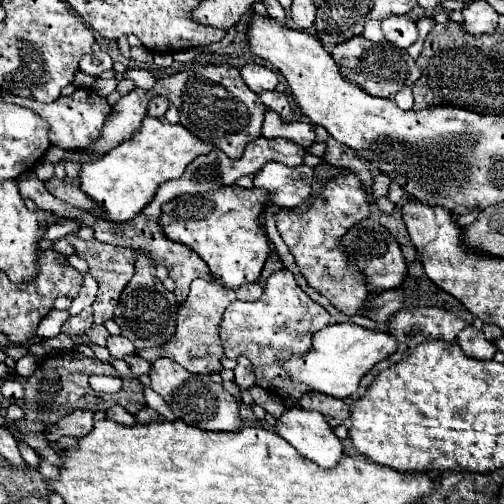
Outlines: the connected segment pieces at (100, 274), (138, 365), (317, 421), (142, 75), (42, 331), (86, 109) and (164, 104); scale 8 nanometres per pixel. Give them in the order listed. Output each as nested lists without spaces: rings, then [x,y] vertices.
[[[68,234],[66,240],[74,246],[76,254],[88,262],[90,274],[96,278],[96,282],[100,286],[100,292],[98,292],[98,296],[92,304],[92,310],[94,310],[94,322],[104,324],[106,320],[114,318],[114,306],[118,304],[118,298],[120,298],[124,286],[130,282],[130,278],[134,274],[134,250],[132,248],[122,248],[122,246],[112,246],[112,244],[102,244],[96,238],[82,240],[74,234]]]
[[[132,354],[132,356],[126,356],[124,358],[124,362],[132,368],[132,372],[136,374],[136,376],[142,376],[142,374],[148,374],[148,370],[150,370],[150,364],[144,360],[144,358],[140,358],[138,354]]]
[[[286,408],[274,424],[276,434],[290,442],[298,454],[322,468],[332,468],[342,456],[342,442],[330,430],[320,412],[304,408]]]
[[[128,69],[126,72],[115,73],[115,78],[116,80],[132,80],[138,88],[144,88],[144,90],[151,90],[156,82],[150,70]]]
[[[52,310],[52,312],[48,312],[48,314],[42,318],[40,326],[38,326],[38,338],[40,338],[40,340],[46,340],[46,338],[58,336],[58,334],[62,332],[62,324],[64,324],[64,320],[66,320],[68,316],[70,316],[70,314],[68,314],[66,310]]]
[[[76,88],[76,92],[72,96],[60,96],[58,100],[50,102],[50,104],[42,104],[42,102],[36,102],[32,98],[18,98],[18,96],[12,96],[8,92],[2,92],[4,100],[8,102],[14,102],[14,104],[20,104],[20,106],[26,106],[30,110],[34,110],[42,120],[48,122],[48,138],[54,146],[60,146],[64,150],[86,150],[90,146],[94,146],[102,134],[102,126],[104,126],[104,120],[106,116],[110,114],[110,106],[106,102],[106,98],[102,96],[96,96],[96,92],[92,92],[90,88]]]
[[[156,98],[152,100],[152,104],[148,106],[148,114],[150,116],[164,116],[168,110],[168,100],[166,98]]]

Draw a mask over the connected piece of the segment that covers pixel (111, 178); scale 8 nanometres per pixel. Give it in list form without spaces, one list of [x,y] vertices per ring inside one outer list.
[[[146,116],[140,132],[130,140],[120,142],[100,158],[82,162],[82,192],[92,198],[110,220],[124,222],[142,212],[162,182],[180,178],[184,168],[208,150],[212,150],[212,146],[196,140],[196,136],[192,136],[182,124],[170,124],[166,118]]]

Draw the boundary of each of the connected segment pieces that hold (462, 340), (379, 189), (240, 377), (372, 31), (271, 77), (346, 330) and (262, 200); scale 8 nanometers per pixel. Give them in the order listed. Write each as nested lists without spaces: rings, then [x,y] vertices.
[[[466,326],[458,334],[458,340],[456,342],[464,350],[466,356],[472,356],[476,360],[492,360],[494,354],[498,352],[498,348],[484,338],[482,330],[478,330],[474,326]]]
[[[378,174],[374,178],[374,184],[372,184],[372,194],[374,198],[380,198],[384,194],[388,194],[388,186],[390,186],[390,178],[386,174]]]
[[[244,356],[238,358],[238,366],[234,368],[234,380],[242,386],[242,388],[250,388],[254,384],[254,372],[252,372],[252,362],[246,360]]]
[[[366,20],[366,28],[364,28],[364,34],[362,34],[366,40],[370,42],[376,42],[381,44],[385,41],[385,36],[380,32],[380,22],[376,20]]]
[[[246,64],[242,70],[242,78],[248,84],[248,88],[256,94],[264,90],[274,90],[278,86],[278,76],[274,70],[260,66],[260,64]]]
[[[336,322],[328,324],[326,328],[318,330],[312,336],[312,348],[306,354],[290,354],[282,368],[294,382],[302,382],[316,392],[334,396],[334,398],[348,398],[356,394],[360,378],[380,360],[390,356],[398,348],[396,340],[386,332],[370,332],[362,326],[350,322]]]
[[[236,184],[206,194],[184,194],[162,206],[160,226],[164,234],[192,248],[210,268],[214,280],[224,288],[238,288],[246,282],[256,282],[268,258],[270,244],[262,228],[260,214],[268,204],[268,196],[258,188],[240,188]]]

